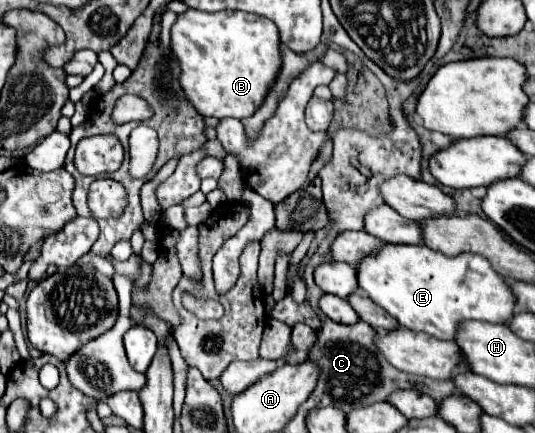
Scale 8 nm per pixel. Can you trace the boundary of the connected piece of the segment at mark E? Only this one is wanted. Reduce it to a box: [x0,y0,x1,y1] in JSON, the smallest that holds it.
[356,243,514,339]

